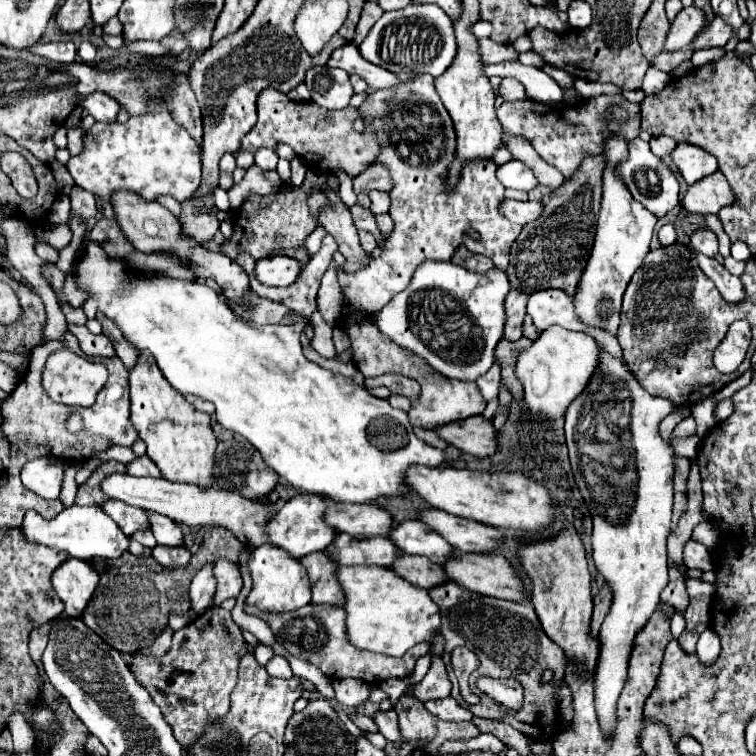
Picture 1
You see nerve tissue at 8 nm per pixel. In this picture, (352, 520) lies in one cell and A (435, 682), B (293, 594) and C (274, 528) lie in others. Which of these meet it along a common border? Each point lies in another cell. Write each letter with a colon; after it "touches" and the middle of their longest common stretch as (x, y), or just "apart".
A: apart
B: apart
C: touches (324, 520)

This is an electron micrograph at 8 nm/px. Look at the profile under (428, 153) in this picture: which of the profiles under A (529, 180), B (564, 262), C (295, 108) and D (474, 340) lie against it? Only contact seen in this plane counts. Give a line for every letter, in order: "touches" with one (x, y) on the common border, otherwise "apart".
A: touches (498, 178)
B: touches (509, 248)
C: touches (364, 132)
D: touches (410, 281)

